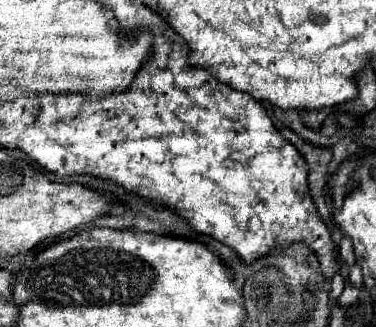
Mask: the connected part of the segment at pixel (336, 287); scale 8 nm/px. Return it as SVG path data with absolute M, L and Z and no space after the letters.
M337 273L331 280L331 289L329 298L331 302L338 300L345 287L344 279L340 273Z

